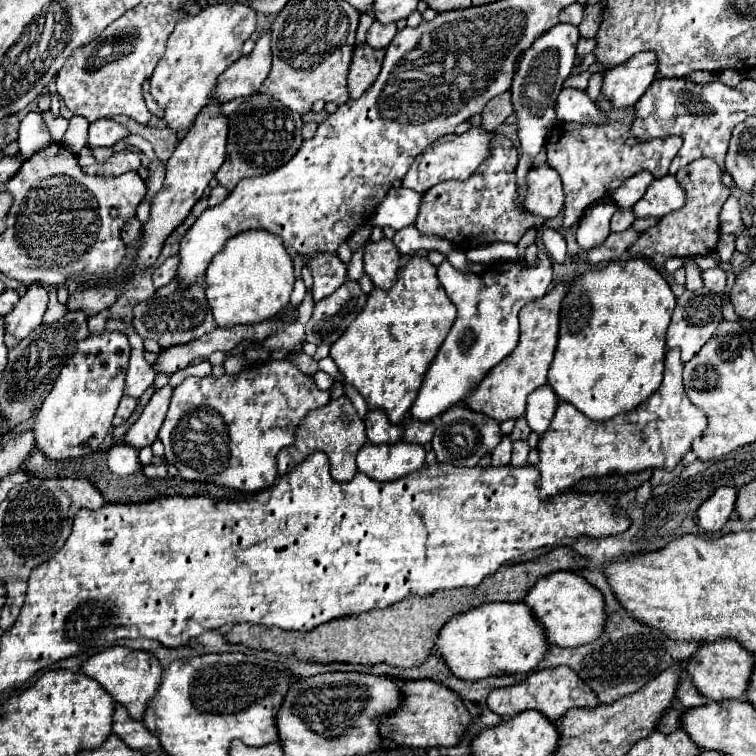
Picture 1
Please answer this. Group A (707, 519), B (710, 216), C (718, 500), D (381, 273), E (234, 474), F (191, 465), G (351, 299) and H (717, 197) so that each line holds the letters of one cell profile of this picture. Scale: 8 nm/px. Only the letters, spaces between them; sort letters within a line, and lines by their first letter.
A C
B H
D
E F
G

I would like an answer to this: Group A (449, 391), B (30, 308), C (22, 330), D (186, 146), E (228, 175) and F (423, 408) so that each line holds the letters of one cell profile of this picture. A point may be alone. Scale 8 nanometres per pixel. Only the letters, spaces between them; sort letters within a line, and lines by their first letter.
A F
B C
D
E

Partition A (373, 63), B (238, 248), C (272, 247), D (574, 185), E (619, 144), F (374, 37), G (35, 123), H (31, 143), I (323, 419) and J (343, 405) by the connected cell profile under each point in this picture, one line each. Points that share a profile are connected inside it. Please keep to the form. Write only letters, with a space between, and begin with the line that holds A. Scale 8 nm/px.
A
B C
D E
F
G H
I J

